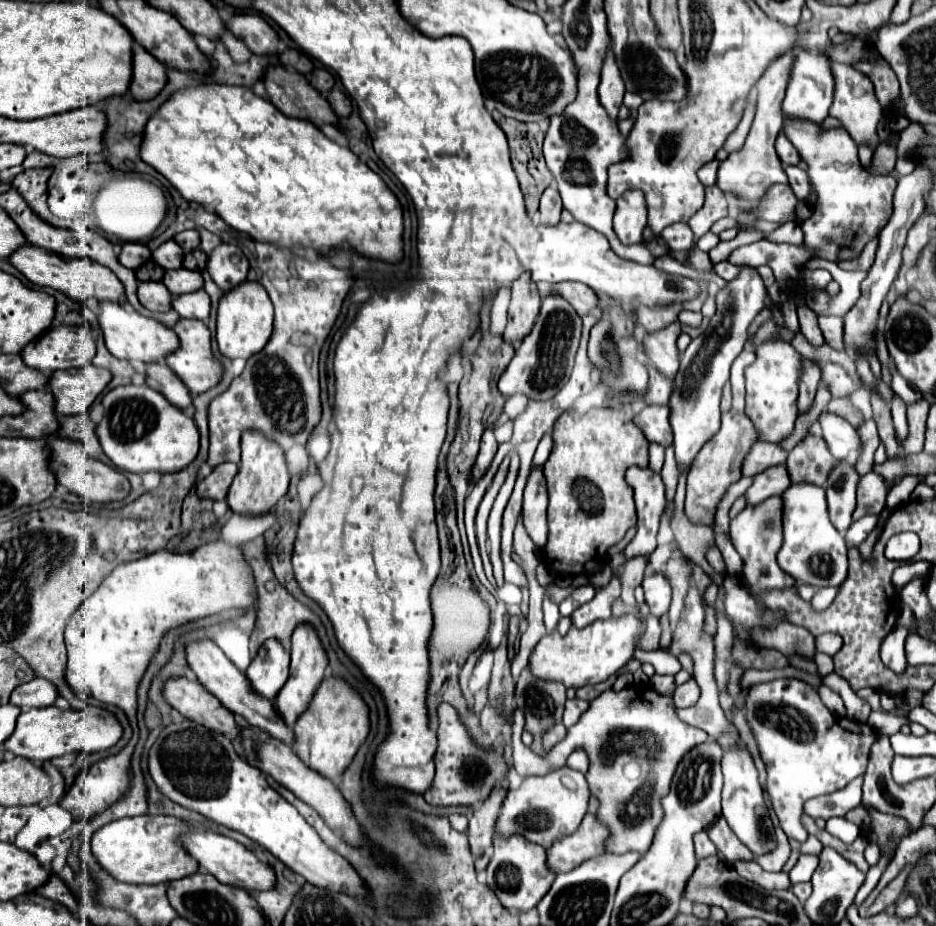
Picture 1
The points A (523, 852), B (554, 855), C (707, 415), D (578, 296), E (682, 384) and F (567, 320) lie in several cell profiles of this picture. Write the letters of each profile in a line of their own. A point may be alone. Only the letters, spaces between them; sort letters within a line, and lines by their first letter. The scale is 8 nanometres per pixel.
A
B
C E
D
F

